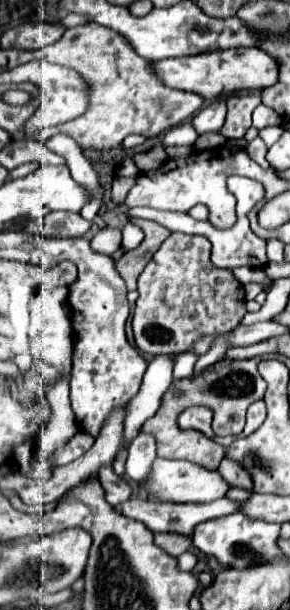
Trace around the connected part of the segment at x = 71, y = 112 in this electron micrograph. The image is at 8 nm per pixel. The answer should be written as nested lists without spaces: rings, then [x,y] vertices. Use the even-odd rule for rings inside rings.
[[[32,61],[32,63],[28,63],[28,81],[42,89],[42,93],[46,95],[46,103],[36,109],[36,113],[30,117],[30,121],[26,121],[26,125],[24,125],[26,135],[34,135],[36,131],[40,131],[44,127],[70,121],[86,111],[86,89],[82,89],[82,77],[78,77],[78,73],[74,73],[72,69],[64,69],[60,65],[48,63],[48,61]]]

